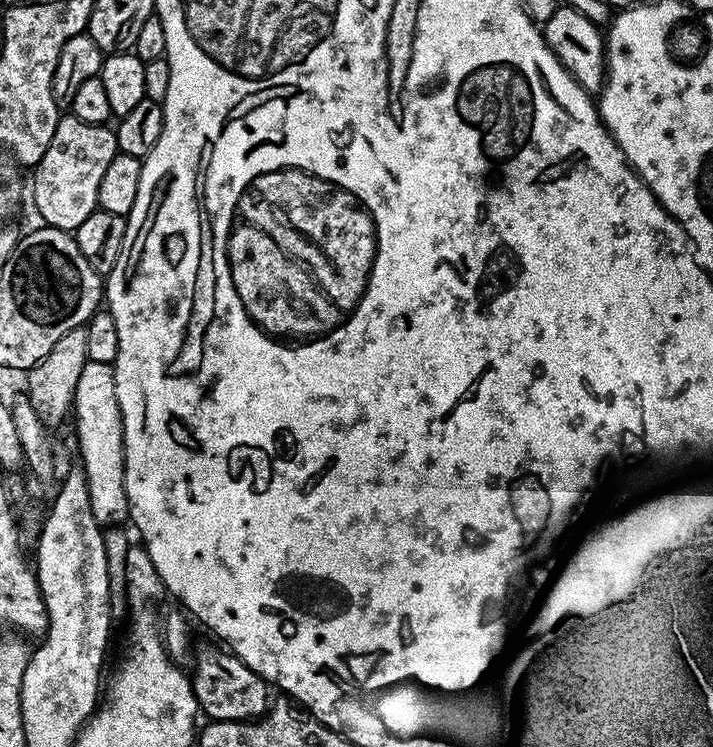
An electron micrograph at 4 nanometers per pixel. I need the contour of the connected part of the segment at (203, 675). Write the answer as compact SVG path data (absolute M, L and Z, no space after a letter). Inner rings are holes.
M223 647L200 648L196 652L196 661L190 670L192 689L201 713L214 720L250 720L259 717L269 707L269 685L254 670L250 670L237 656Z

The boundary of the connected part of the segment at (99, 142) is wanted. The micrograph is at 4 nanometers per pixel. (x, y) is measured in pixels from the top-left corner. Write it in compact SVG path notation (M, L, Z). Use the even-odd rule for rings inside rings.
M71 114L61 115L58 126L54 126L54 138L50 138L50 146L46 146L46 154L42 154L42 158L36 165L34 171L36 172L30 176L30 196L32 192L32 204L36 207L36 212L41 216L43 223L50 228L57 228L63 232L75 233L78 226L82 226L82 222L86 222L86 218L90 218L90 214L97 211L98 208L98 185L102 182L102 174L106 174L106 166L110 166L110 162L117 154L116 147L116 133L108 124L91 124L90 122L82 122L82 118L73 116Z

